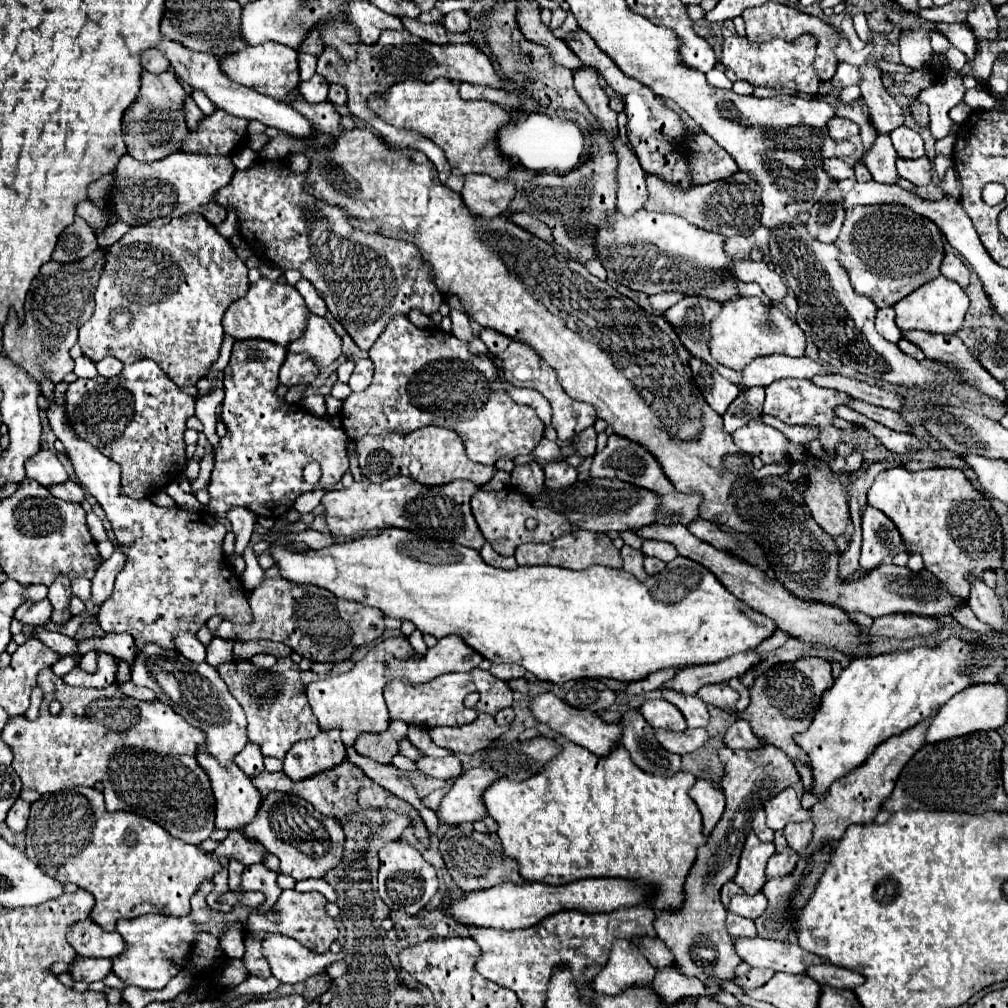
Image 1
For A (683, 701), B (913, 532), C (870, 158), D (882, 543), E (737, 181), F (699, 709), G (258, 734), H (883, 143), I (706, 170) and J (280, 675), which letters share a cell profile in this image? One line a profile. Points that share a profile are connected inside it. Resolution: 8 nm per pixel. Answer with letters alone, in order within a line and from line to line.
A F
B
C H
D
E
G J
I

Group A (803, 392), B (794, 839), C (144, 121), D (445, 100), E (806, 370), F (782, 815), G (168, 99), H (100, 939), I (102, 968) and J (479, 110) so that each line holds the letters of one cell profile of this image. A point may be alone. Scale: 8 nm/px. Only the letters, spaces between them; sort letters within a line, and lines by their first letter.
A
B
C G
D J
E
F
H
I

